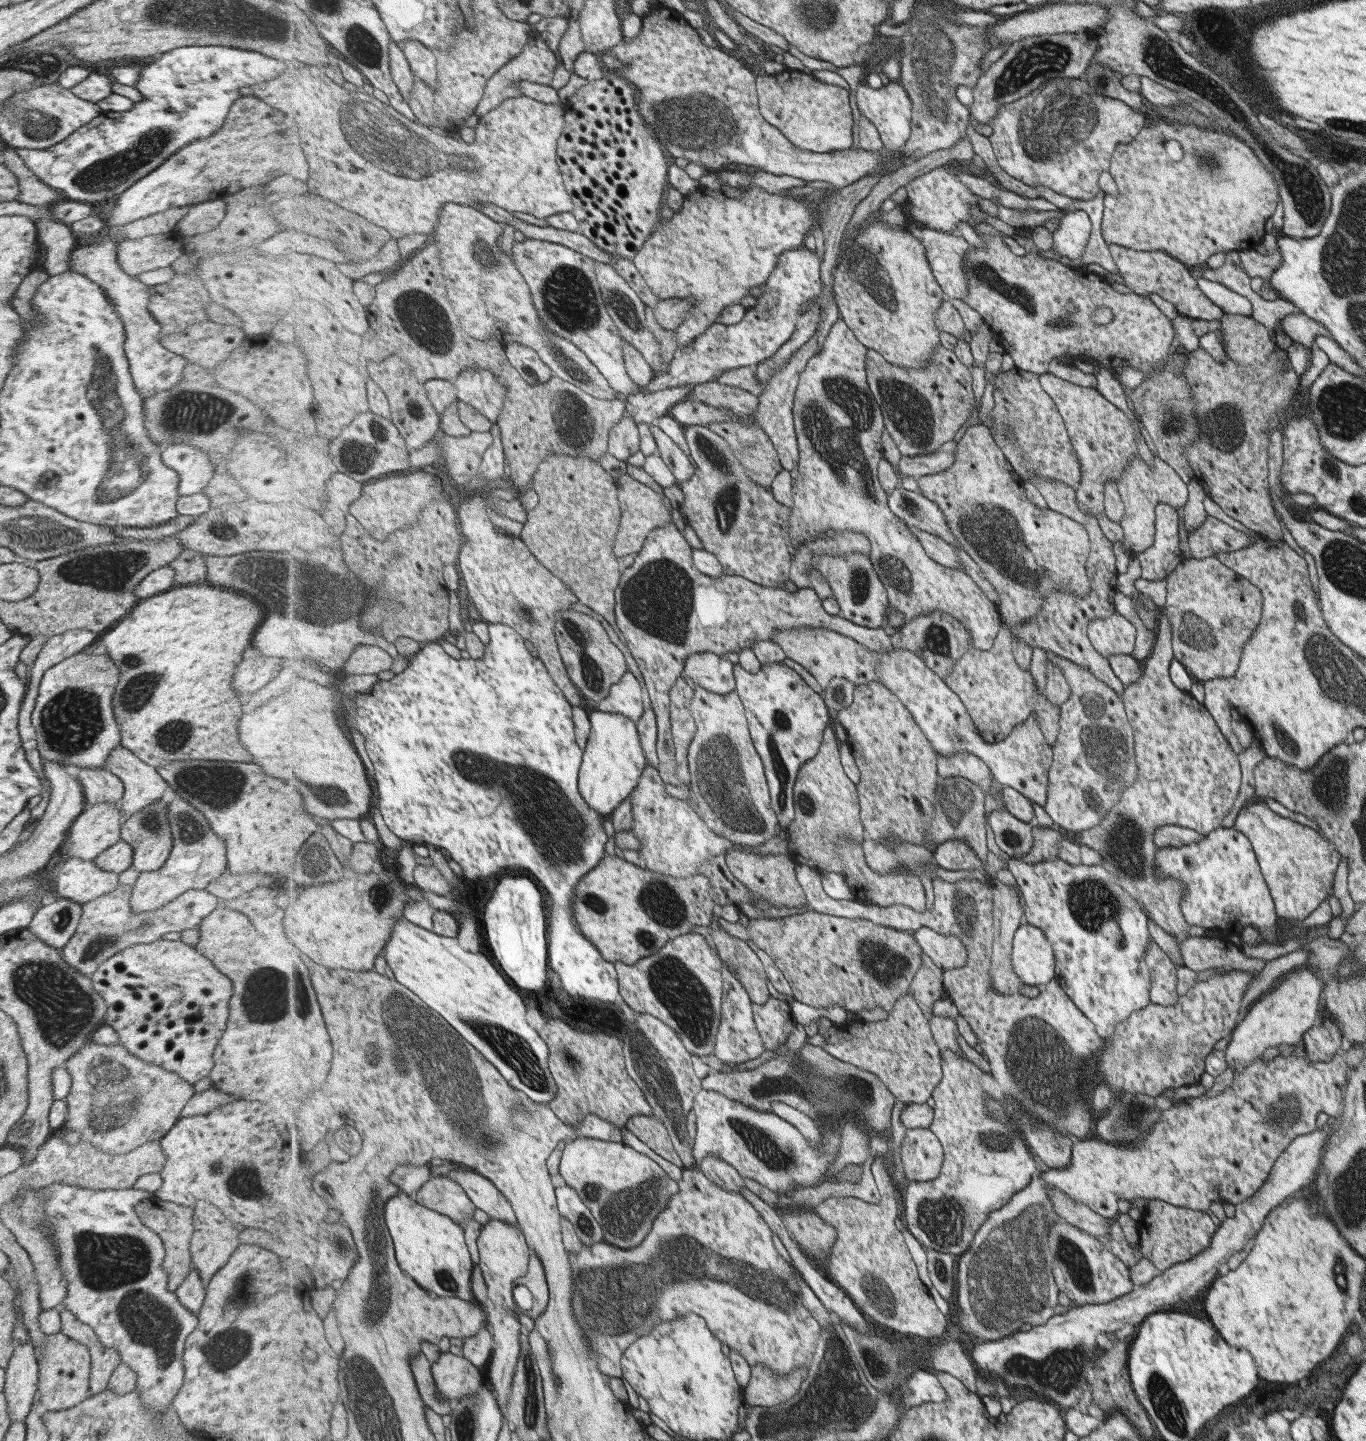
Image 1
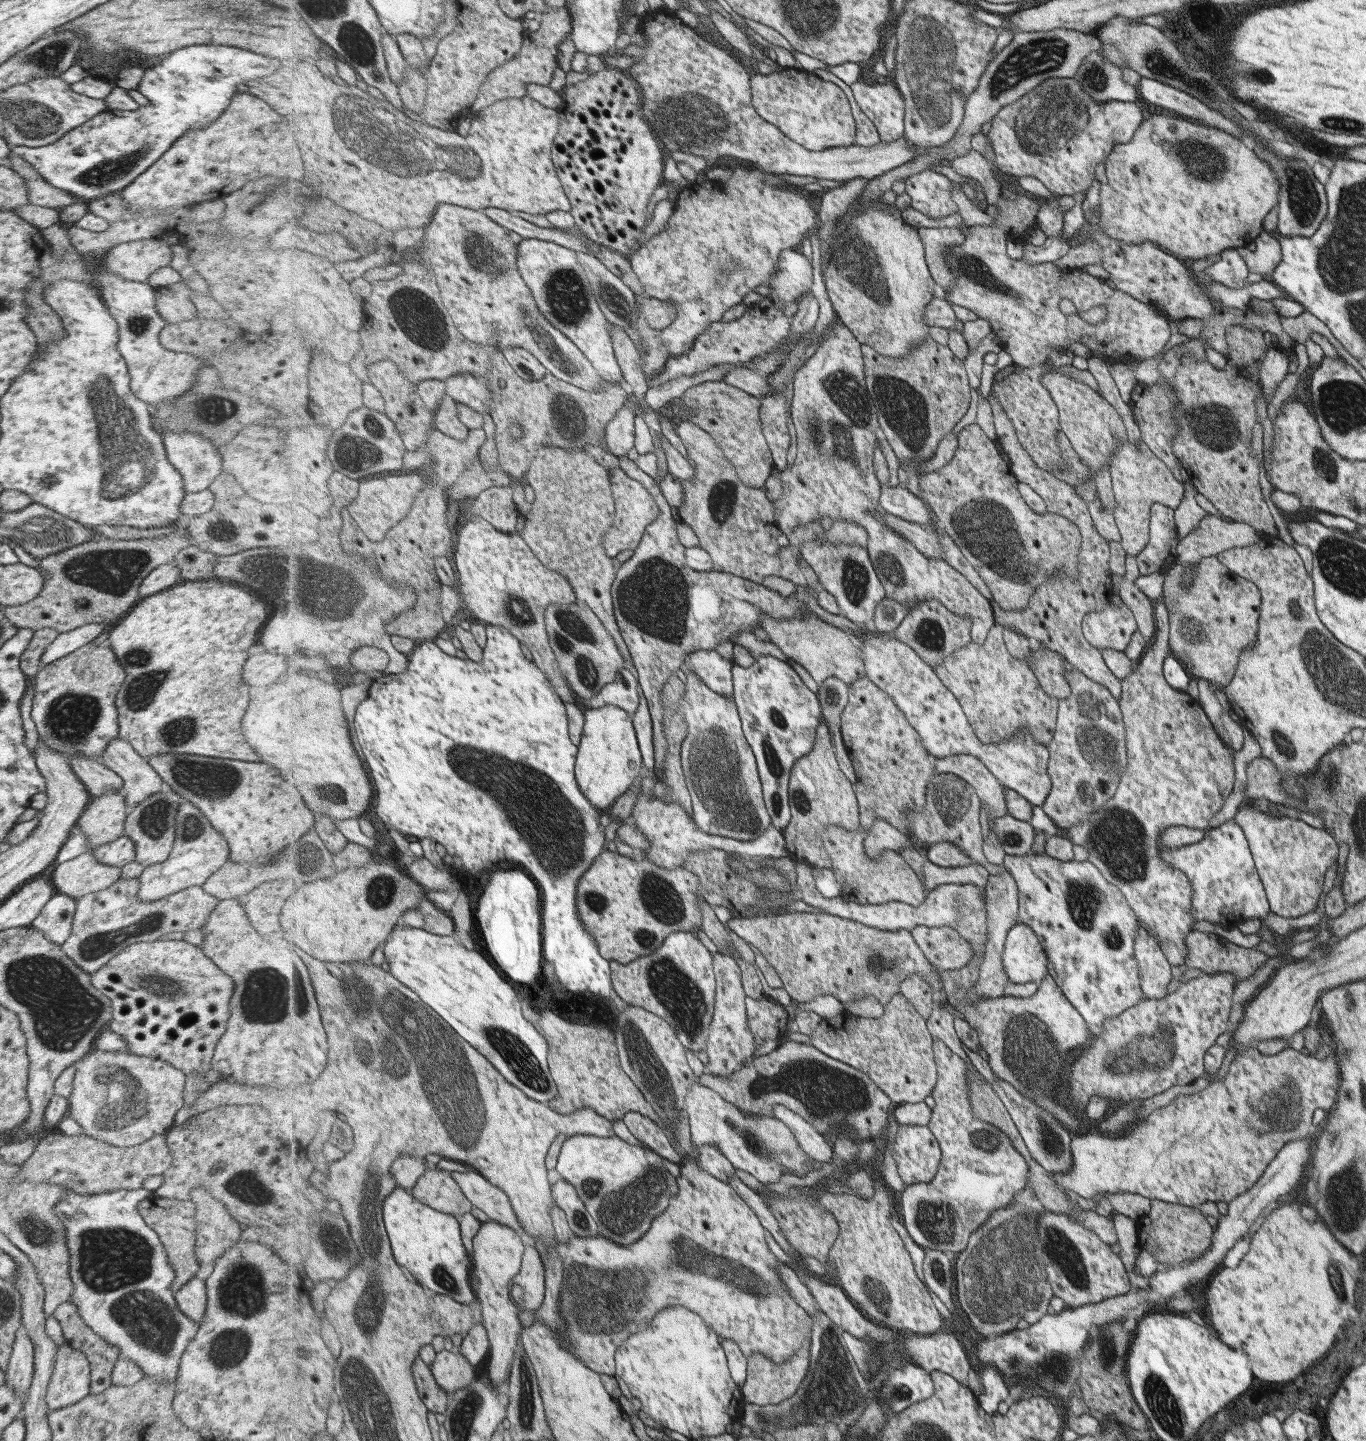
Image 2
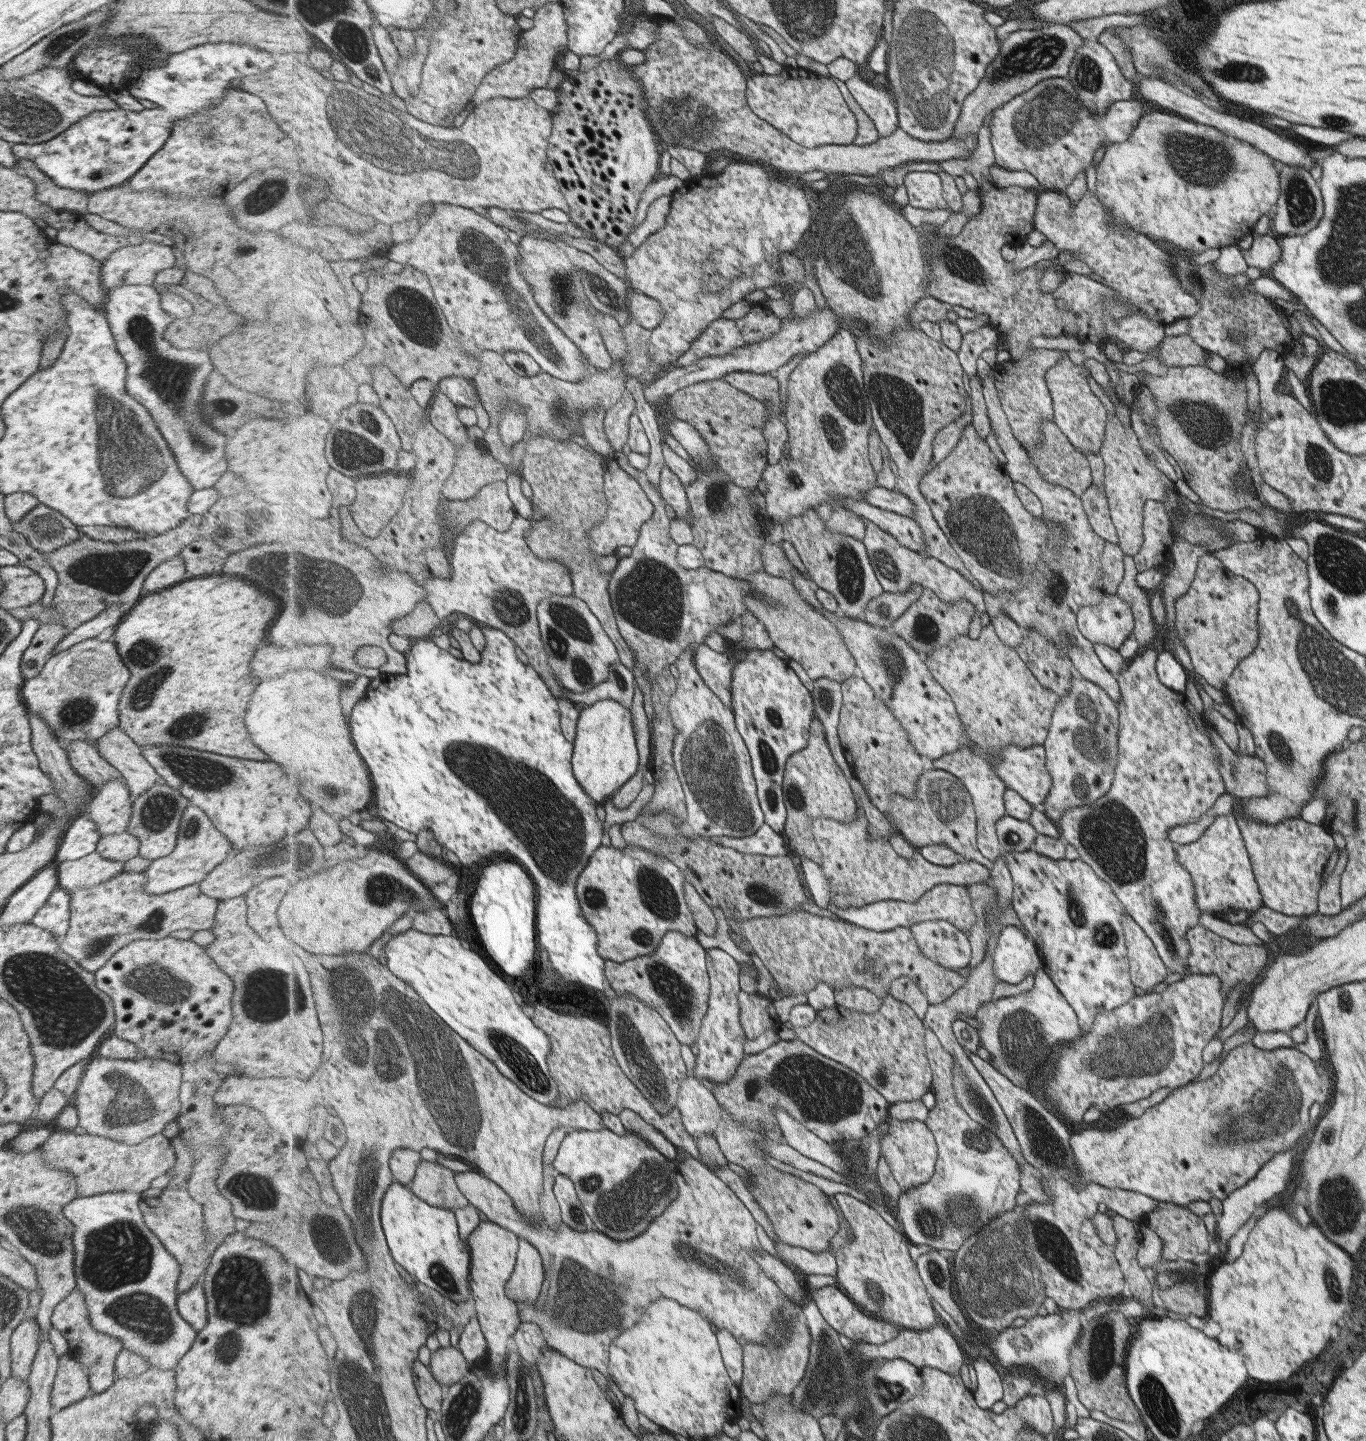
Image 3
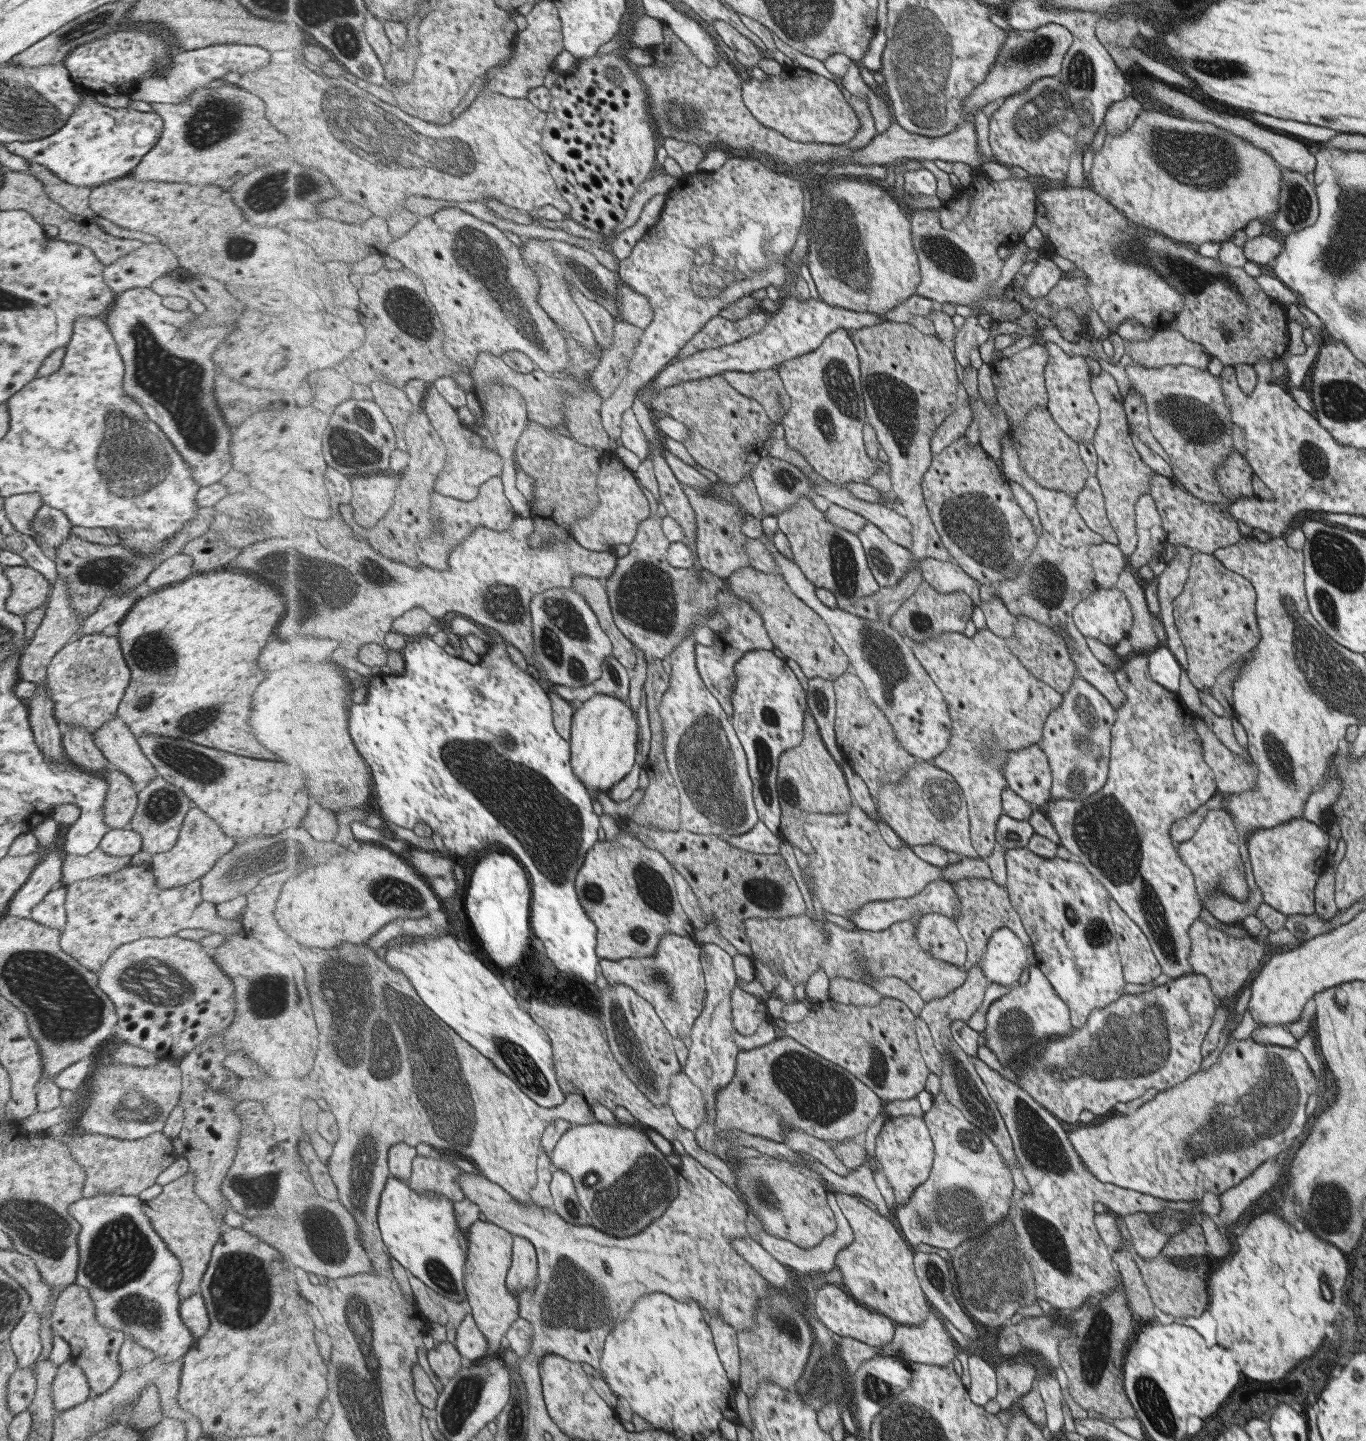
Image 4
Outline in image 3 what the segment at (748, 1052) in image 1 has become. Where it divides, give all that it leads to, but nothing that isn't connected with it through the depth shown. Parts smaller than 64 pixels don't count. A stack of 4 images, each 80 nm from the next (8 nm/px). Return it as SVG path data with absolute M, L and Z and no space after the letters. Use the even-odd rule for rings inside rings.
M713 948L708 950L708 969L711 977L711 999L709 999L709 1012L703 1020L703 1028L701 1029L697 1046L697 1065L693 1069L693 1076L699 1080L709 1079L716 1083L724 1083L735 1076L740 1064L748 1054L745 1054L745 1040L748 1039L746 1030L741 1022L741 1003L739 1003L739 993L741 993L741 966L739 962L727 954L725 950L721 948Z

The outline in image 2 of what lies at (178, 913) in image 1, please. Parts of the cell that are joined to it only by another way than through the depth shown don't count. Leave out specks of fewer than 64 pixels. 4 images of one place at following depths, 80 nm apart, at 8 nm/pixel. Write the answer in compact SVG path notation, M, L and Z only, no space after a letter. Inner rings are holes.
M119 877L111 886L75 899L71 930L60 949L83 972L92 975L112 956L135 942L153 942L169 932L186 933L201 928L219 901L201 887L191 886L168 897L143 902L138 899L138 888L138 878Z

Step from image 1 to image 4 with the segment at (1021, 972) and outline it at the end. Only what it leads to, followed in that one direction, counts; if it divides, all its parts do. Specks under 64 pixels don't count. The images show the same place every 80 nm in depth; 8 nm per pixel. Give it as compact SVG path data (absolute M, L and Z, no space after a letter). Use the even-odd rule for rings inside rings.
M1003 927L993 931L977 965L982 968L989 983L1010 987L1017 984L1023 968L1033 964L1035 960L1032 952L1010 928Z

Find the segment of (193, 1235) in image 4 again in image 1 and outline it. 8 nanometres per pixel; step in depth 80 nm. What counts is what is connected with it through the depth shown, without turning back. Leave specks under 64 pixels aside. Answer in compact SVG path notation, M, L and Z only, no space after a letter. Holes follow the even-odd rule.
M139 1200L135 1204L134 1212L139 1221L147 1229L151 1230L161 1240L164 1248L164 1258L161 1264L163 1272L167 1275L167 1290L174 1292L179 1283L189 1274L192 1263L190 1258L190 1241L194 1232L192 1208L173 1206L163 1200Z

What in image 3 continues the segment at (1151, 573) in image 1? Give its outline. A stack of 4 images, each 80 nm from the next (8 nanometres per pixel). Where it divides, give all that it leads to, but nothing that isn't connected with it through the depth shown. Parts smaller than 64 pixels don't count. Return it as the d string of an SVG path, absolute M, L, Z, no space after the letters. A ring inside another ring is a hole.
M1146 500L1141 520L1144 541L1133 557L1137 572L1158 568L1168 561L1168 549L1174 542L1172 526L1167 520L1167 509L1155 500Z

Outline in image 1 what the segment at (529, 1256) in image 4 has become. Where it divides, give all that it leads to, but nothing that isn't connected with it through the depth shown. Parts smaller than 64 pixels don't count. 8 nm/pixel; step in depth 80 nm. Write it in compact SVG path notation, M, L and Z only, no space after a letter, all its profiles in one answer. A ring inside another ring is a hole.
M532 1253L529 1271L527 1276L517 1280L518 1284L526 1286L533 1296L533 1306L527 1314L537 1319L548 1309L550 1301L550 1286L546 1277L541 1259L536 1253Z

